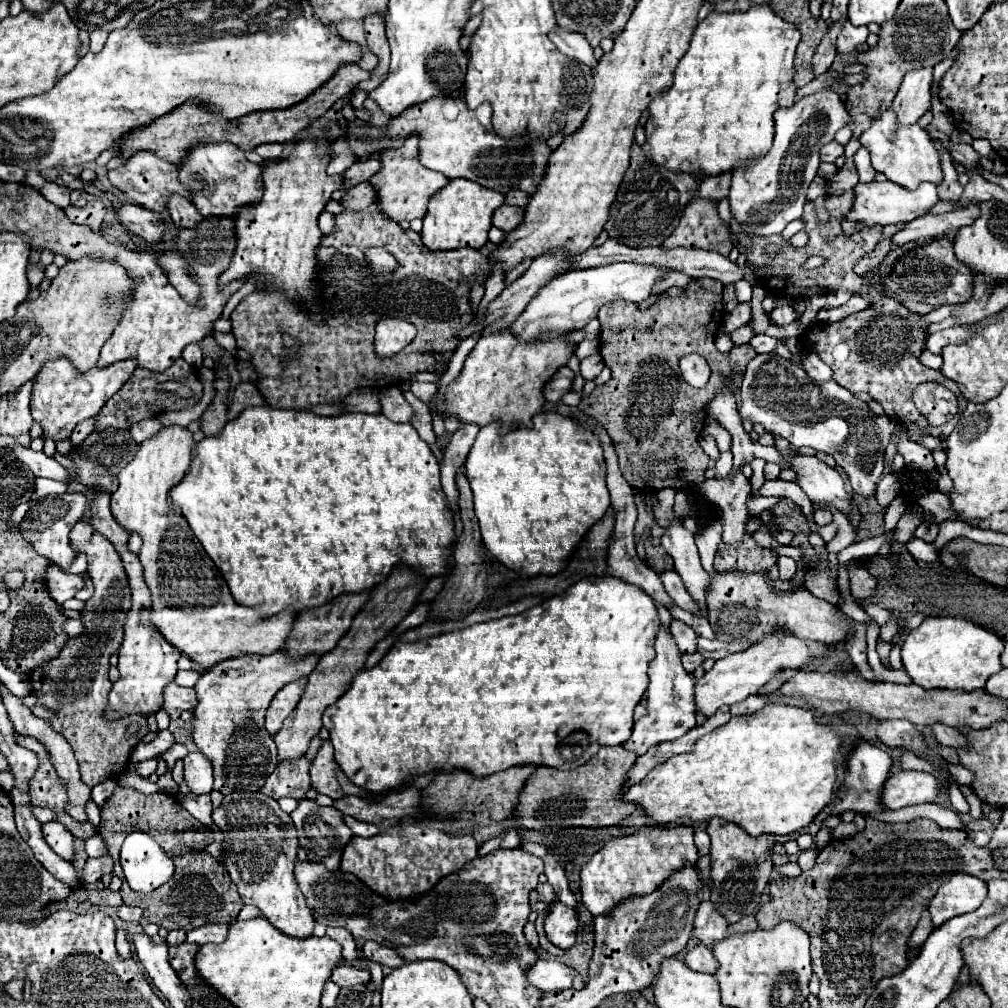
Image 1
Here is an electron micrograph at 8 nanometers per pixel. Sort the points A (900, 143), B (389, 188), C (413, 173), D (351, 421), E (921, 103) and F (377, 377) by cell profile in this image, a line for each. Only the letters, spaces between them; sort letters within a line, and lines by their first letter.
A
B C
D
E
F

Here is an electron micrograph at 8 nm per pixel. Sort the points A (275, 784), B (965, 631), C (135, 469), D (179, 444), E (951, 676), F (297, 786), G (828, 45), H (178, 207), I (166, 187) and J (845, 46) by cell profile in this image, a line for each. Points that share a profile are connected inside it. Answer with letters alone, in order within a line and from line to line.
A F
B E
C D
G
H
I
J

